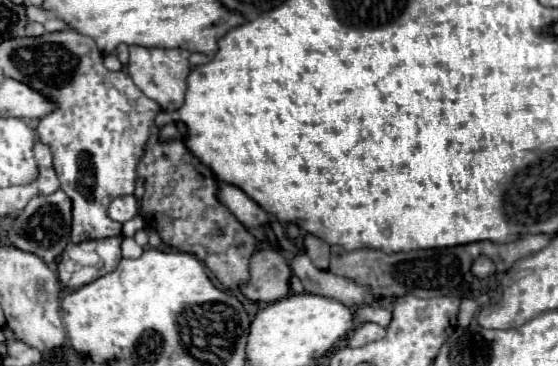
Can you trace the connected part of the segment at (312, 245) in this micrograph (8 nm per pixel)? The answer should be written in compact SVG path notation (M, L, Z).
M307 233L303 239L303 245L305 245L305 253L309 255L315 267L321 267L321 269L329 267L329 245L323 239Z

